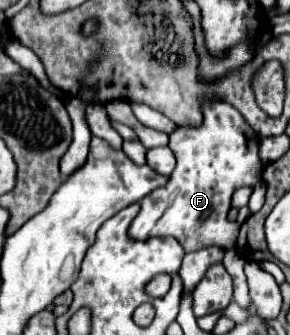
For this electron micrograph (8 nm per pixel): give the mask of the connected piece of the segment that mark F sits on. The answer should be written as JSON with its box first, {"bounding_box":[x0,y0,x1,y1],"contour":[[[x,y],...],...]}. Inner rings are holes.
{"bounding_box":[128,100,262,252],"contour":[[[204,100],[202,114],[204,114],[204,122],[200,128],[180,126],[169,136],[168,146],[176,154],[178,164],[176,164],[174,172],[170,174],[170,180],[164,188],[156,188],[146,198],[140,200],[142,208],[128,230],[130,238],[146,240],[150,236],[166,236],[168,234],[168,236],[174,236],[182,244],[184,252],[202,250],[206,246],[220,246],[226,250],[236,246],[236,236],[238,236],[240,224],[230,224],[226,220],[226,216],[230,210],[232,192],[240,186],[254,186],[260,180],[260,170],[262,170],[262,160],[258,156],[260,138],[244,122],[240,112],[236,108],[232,108],[228,102]]]}

